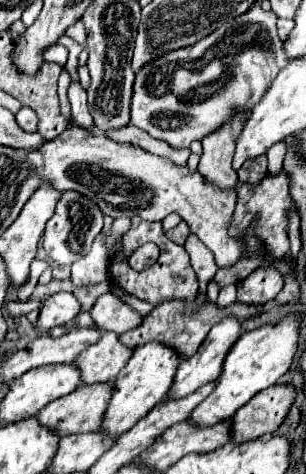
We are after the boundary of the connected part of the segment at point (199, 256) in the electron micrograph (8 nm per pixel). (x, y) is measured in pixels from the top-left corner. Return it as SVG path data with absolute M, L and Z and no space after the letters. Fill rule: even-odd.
M192 232L188 235L184 247L189 254L191 265L198 278L199 293L195 306L199 306L206 300L207 285L215 276L218 267L212 252Z

